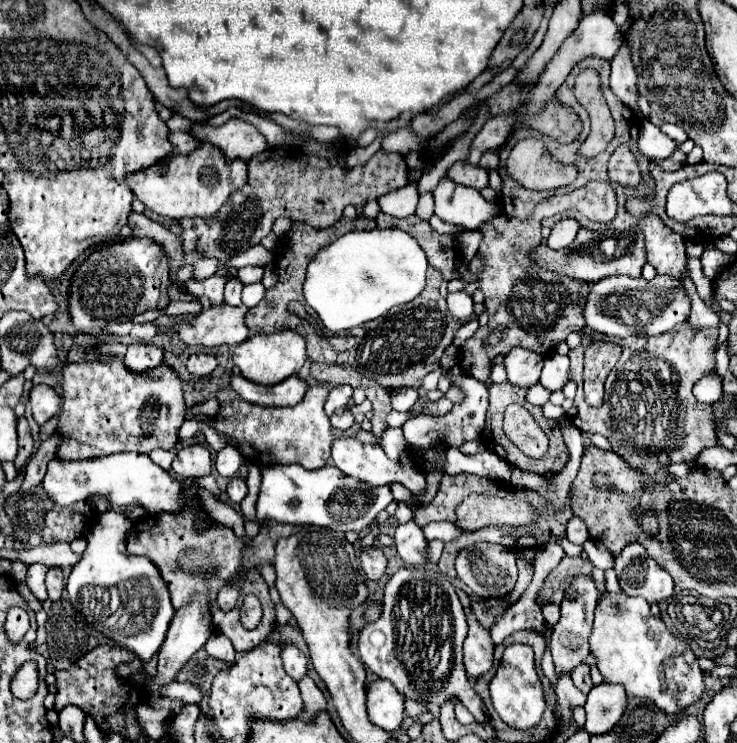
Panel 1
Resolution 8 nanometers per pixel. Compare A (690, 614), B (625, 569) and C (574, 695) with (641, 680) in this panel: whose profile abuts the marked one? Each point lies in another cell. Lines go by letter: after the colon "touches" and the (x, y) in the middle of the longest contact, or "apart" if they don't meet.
A: apart
B: touches (635, 596)
C: apart

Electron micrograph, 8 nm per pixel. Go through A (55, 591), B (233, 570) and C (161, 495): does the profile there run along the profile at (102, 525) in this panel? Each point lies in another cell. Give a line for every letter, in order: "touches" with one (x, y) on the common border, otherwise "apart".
A: touches (64, 584)
B: touches (153, 563)
C: touches (115, 510)

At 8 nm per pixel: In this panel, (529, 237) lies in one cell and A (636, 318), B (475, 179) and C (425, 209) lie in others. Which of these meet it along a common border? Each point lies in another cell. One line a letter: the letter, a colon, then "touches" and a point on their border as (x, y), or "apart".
A: touches (583, 306)
B: apart
C: apart

